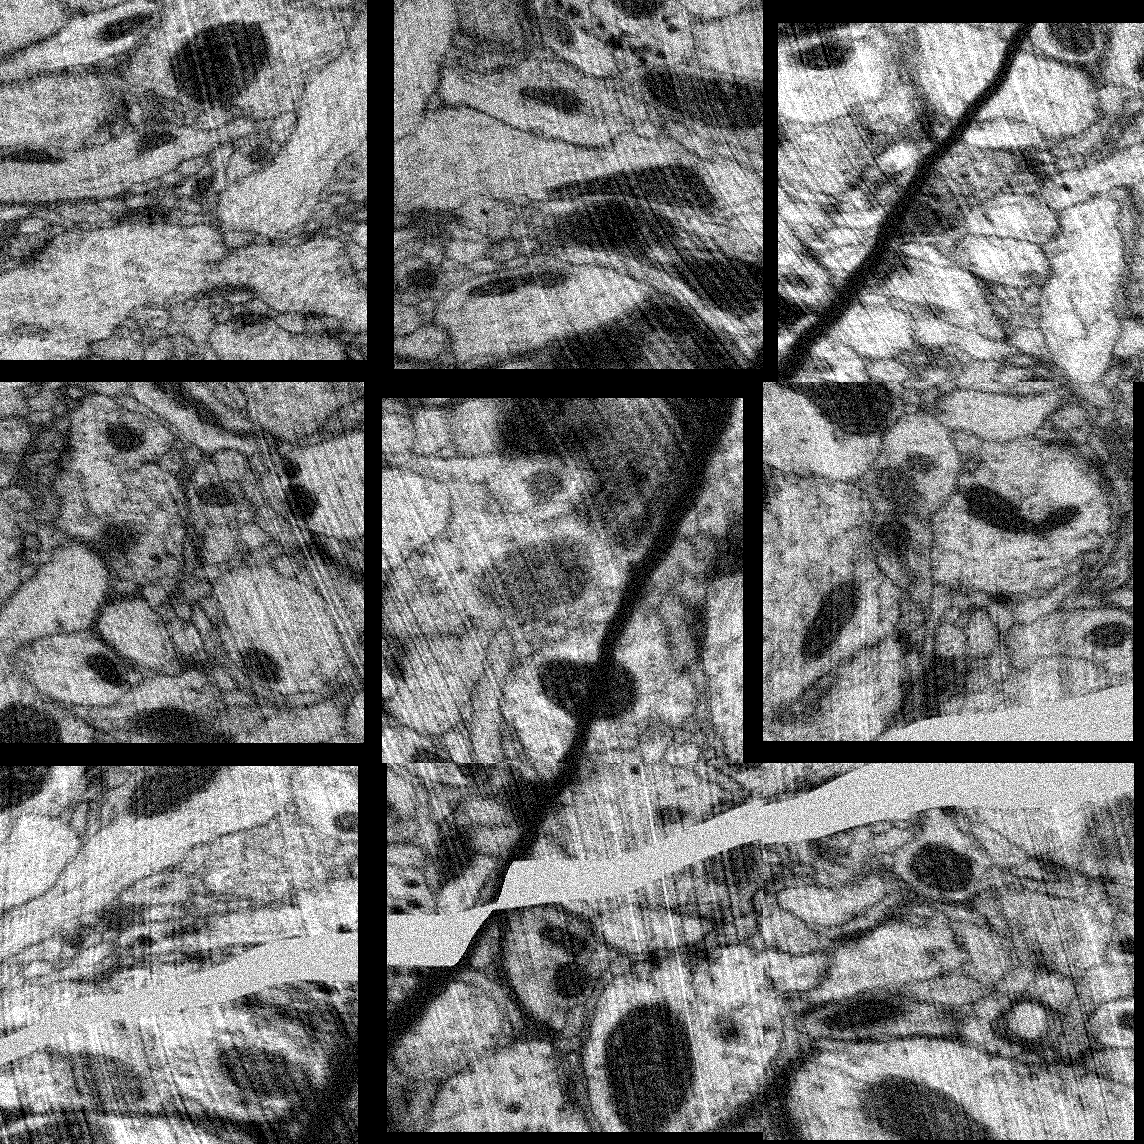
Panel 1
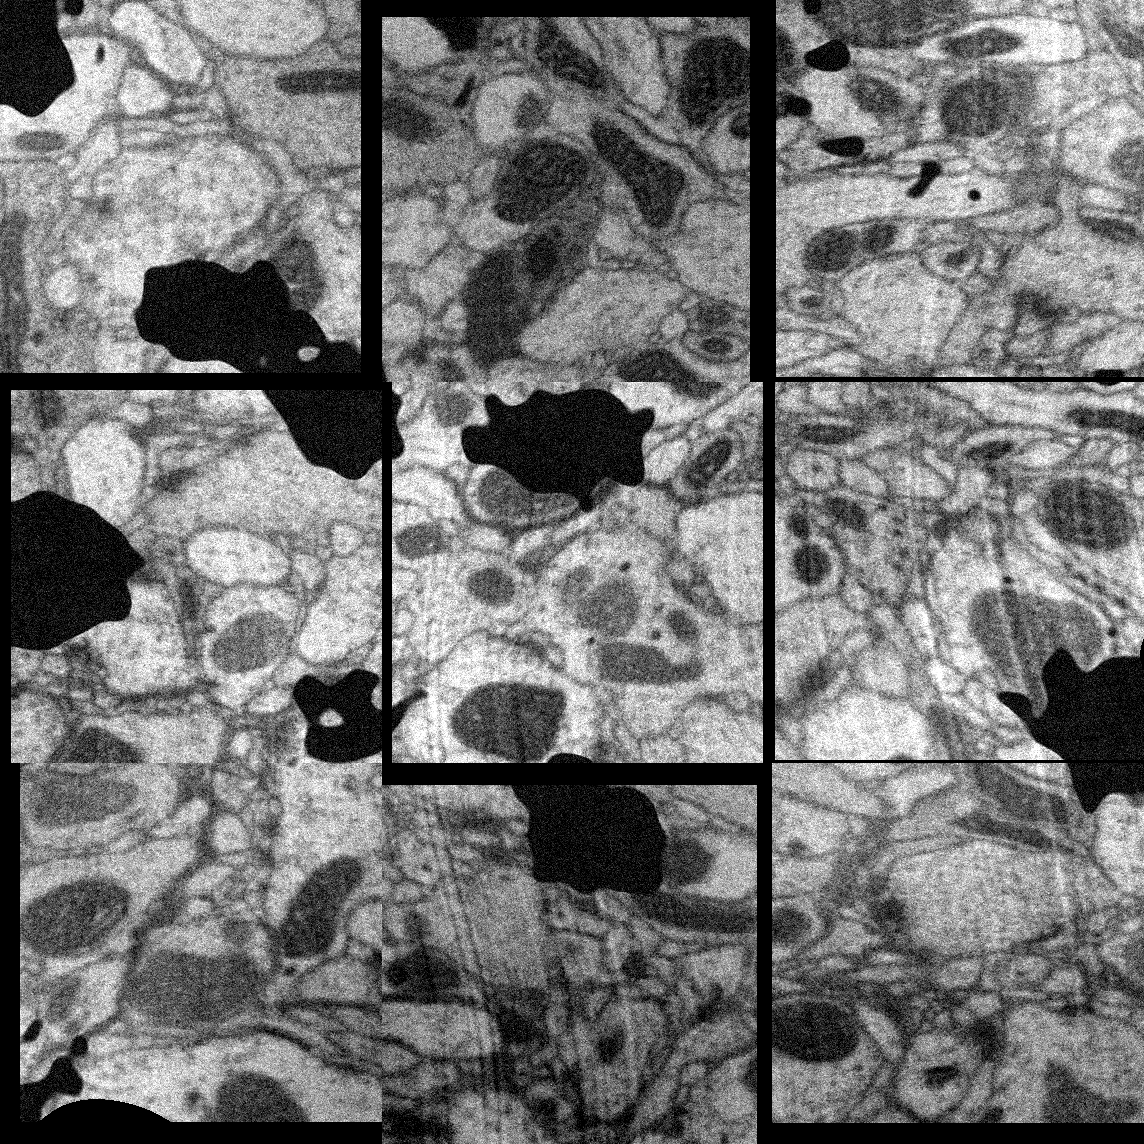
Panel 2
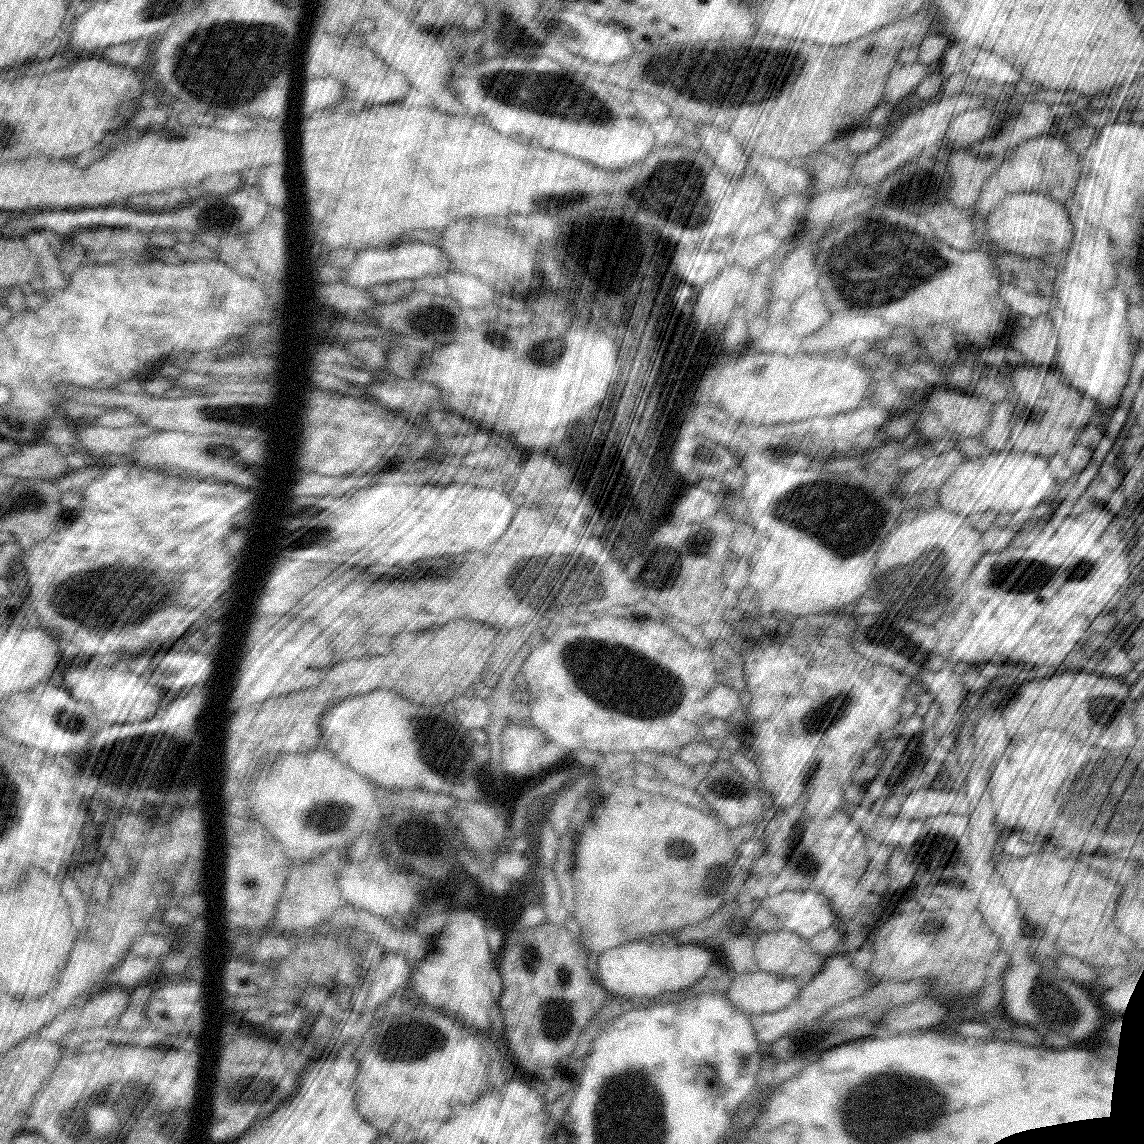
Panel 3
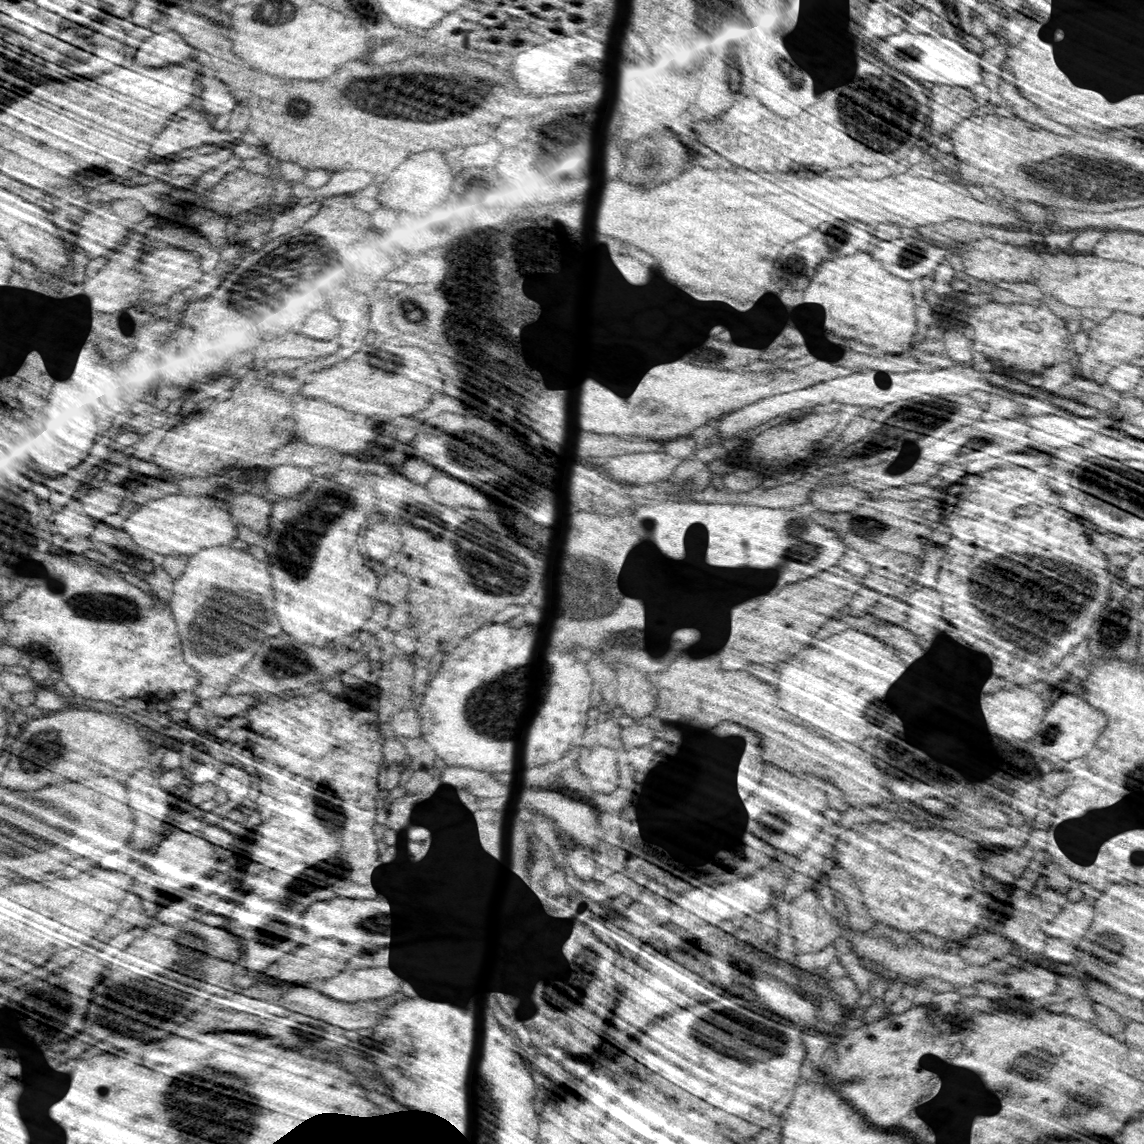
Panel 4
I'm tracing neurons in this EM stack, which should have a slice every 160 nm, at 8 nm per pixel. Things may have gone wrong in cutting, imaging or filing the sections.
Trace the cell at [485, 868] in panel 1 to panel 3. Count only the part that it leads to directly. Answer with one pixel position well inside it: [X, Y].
[386, 979]

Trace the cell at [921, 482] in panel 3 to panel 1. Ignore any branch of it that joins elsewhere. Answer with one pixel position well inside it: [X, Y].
[976, 381]

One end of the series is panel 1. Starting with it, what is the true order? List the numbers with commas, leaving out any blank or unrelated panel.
1, 3, 4, 2

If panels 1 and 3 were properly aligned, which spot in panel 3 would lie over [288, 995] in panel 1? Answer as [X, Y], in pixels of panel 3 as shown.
[252, 992]

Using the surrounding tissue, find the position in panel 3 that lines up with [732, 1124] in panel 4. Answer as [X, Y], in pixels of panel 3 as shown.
[404, 1142]

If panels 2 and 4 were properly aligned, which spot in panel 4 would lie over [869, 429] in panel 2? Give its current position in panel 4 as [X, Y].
[877, 450]

